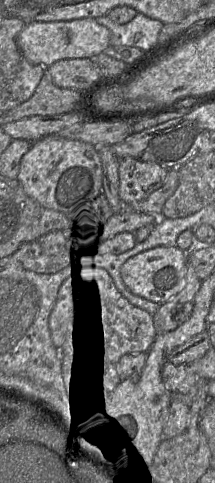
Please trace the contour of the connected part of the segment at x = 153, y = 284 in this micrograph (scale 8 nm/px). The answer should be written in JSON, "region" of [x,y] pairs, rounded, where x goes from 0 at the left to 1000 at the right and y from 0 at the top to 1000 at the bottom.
{"region":[[[735,509],[674,518],[586,538],[563,553],[563,576],[609,607],[749,631],[851,596],[870,563],[870,526],[823,509]]]}

